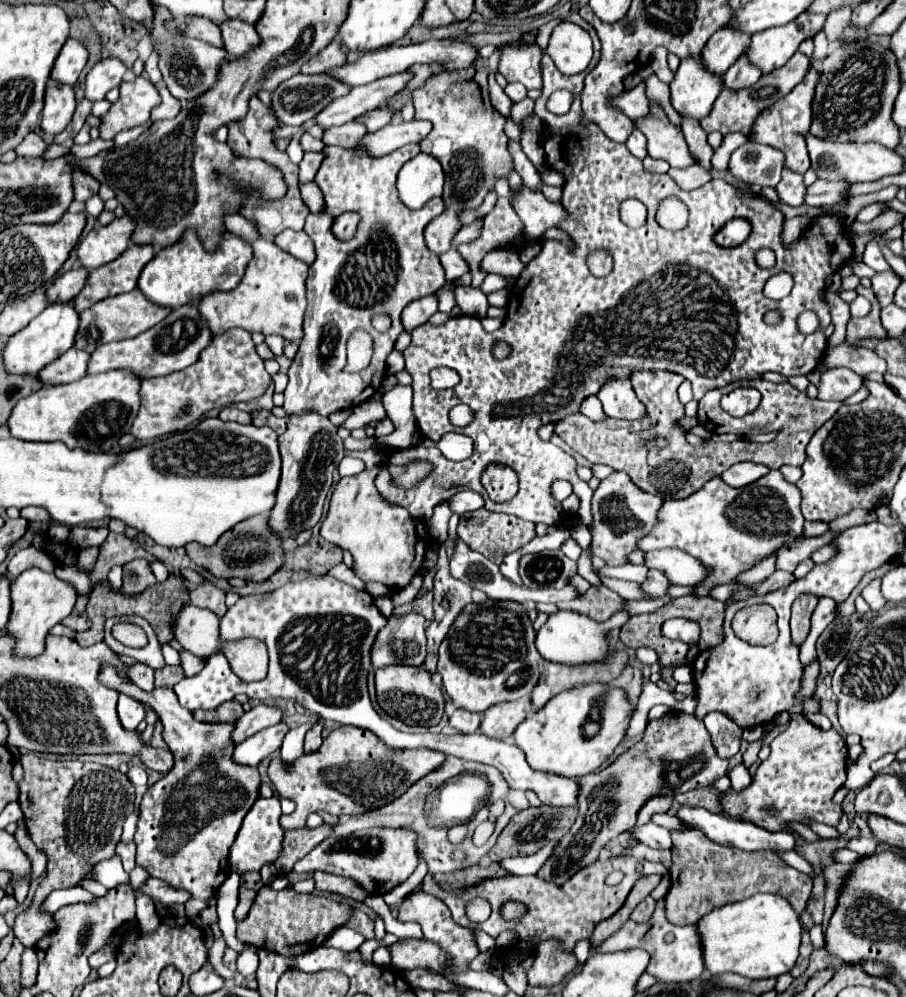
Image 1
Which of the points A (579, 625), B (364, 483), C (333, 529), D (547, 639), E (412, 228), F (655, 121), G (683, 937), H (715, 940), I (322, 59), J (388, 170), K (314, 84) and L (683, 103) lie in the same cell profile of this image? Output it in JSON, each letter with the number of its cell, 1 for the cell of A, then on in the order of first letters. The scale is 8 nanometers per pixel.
{"A":1,"B":2,"C":2,"D":1,"E":3,"F":4,"G":5,"H":6,"I":7,"J":3,"K":8,"L":9}

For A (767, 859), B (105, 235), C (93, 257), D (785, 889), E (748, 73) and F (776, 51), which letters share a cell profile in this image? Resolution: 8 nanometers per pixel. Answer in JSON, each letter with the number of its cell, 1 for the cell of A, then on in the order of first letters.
{"A":1,"B":2,"C":2,"D":1,"E":3,"F":4}

